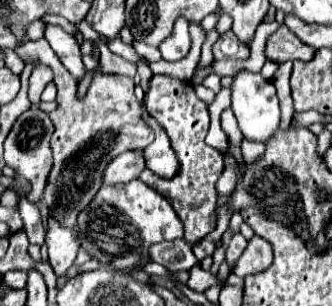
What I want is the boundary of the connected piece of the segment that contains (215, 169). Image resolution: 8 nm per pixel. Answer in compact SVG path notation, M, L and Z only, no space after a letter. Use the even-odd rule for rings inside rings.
M154 75L144 101L146 101L148 113L152 113L152 117L164 127L164 131L170 137L170 145L178 159L178 173L172 179L164 179L164 177L158 177L156 173L152 173L150 169L144 169L140 173L140 179L144 183L156 187L156 191L172 203L174 211L178 213L178 217L184 224L184 239L188 243L194 244L216 228L218 219L216 181L224 173L226 153L206 145L204 139L206 139L206 133L210 127L208 105L196 97L190 83L172 79L168 75ZM206 201L212 203L210 215L204 213L208 209L202 209L202 203L206 203Z

